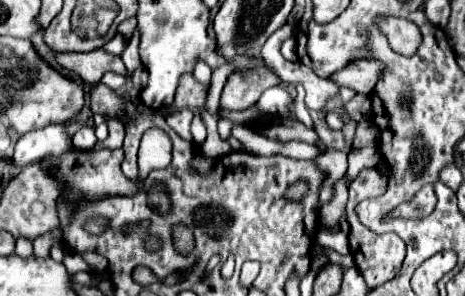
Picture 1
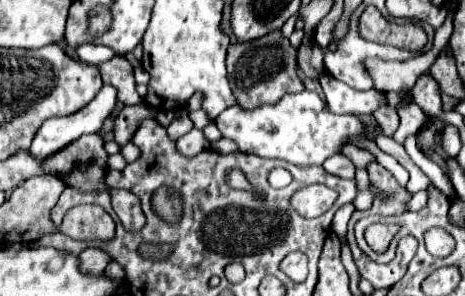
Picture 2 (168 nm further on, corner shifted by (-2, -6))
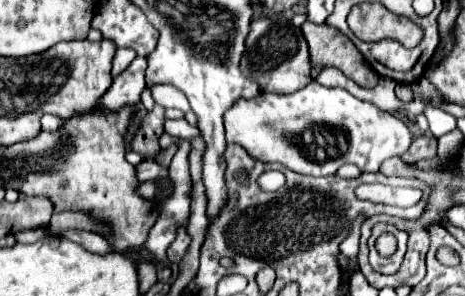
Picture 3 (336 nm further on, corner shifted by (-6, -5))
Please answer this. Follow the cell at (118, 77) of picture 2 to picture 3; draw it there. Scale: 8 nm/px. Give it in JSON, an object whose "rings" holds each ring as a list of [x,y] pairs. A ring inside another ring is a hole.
{"rings":[[[119,48],[117,50],[117,54],[115,54],[115,58],[113,58],[113,76],[117,76],[117,74],[121,74],[131,62],[133,62],[133,58],[135,58],[137,54],[135,54],[135,50],[129,50],[129,48]]]}

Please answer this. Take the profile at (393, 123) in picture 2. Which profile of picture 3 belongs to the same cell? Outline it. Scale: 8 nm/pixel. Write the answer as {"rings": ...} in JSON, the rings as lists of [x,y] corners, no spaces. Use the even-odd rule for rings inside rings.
{"rings":[[[309,20],[303,22],[301,30],[309,42],[313,66],[335,66],[365,88],[377,84],[379,74],[371,70],[367,60],[359,50],[355,50],[353,42],[345,34],[329,24],[313,24]]]}

